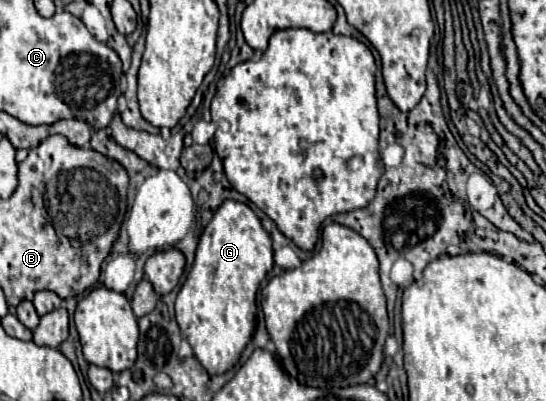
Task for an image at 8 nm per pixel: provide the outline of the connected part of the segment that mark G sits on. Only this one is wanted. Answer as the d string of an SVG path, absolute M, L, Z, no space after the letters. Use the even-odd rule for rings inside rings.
M225 200L201 234L193 268L175 302L177 324L209 374L225 374L239 362L255 330L257 288L271 268L271 236L263 230L257 214L243 202Z

